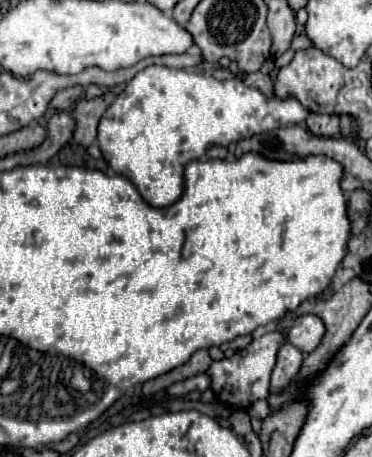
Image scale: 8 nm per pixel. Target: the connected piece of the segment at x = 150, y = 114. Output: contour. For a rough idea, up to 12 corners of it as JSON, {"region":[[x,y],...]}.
{"region":[[141,70],[99,122],[107,164],[155,208],[213,144],[299,124],[295,98]]}

